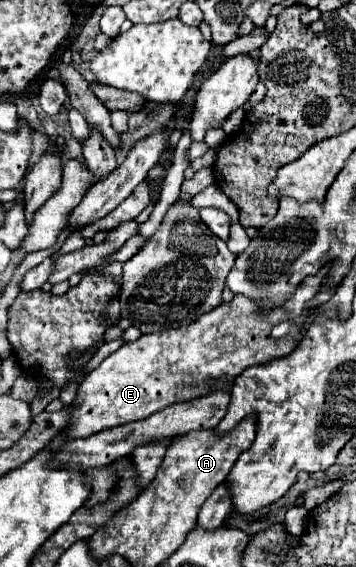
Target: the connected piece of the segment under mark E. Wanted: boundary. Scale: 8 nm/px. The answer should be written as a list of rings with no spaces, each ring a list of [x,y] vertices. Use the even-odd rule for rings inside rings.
[[[330,264],[314,276],[306,276],[288,300],[270,312],[264,308],[260,312],[260,306],[246,296],[234,296],[230,302],[202,314],[188,326],[146,334],[122,344],[82,380],[74,398],[82,408],[70,418],[70,438],[88,438],[100,430],[142,420],[174,402],[226,390],[248,366],[290,354],[296,346],[288,346],[288,336],[278,344],[270,330],[280,322],[300,318],[306,304],[322,292],[328,272]]]

